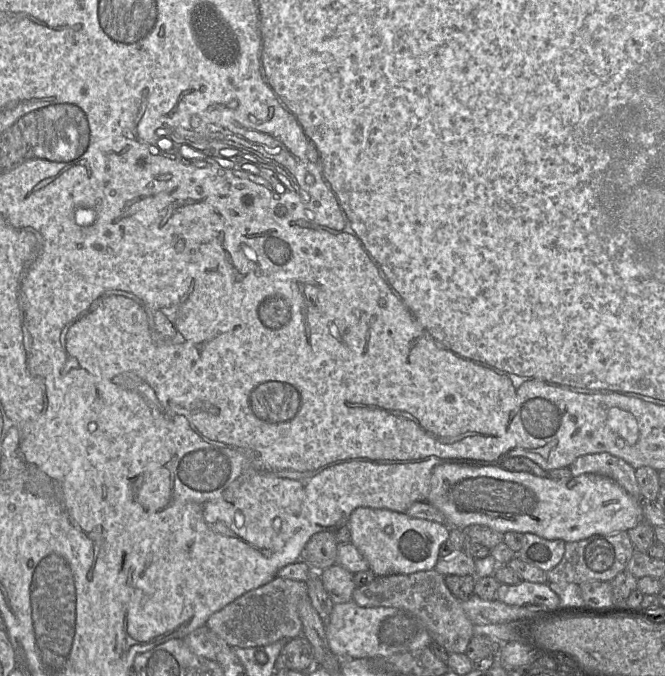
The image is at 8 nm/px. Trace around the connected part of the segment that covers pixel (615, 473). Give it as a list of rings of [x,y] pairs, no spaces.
[[[607,452],[579,456],[569,466],[573,477],[582,474],[597,474],[611,478],[629,495],[641,501],[635,468],[623,459]]]

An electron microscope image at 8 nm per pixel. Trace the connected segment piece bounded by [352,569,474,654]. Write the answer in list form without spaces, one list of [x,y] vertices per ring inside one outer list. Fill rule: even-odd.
[[[435,569],[411,574],[395,574],[375,579],[364,586],[356,587],[352,601],[361,607],[395,607],[406,610],[417,617],[430,634],[432,641],[442,645],[447,652],[465,653],[474,636],[474,623],[445,584],[444,577]]]

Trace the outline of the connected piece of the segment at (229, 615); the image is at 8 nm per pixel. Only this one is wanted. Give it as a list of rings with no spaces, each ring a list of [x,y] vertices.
[[[276,576],[267,584],[245,593],[212,614],[206,626],[230,647],[261,647],[281,639],[294,639],[303,636],[299,604],[305,598],[309,598],[305,581]]]

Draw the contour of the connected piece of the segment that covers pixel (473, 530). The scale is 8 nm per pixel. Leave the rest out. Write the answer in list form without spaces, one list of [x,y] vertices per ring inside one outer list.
[[[470,525],[462,531],[462,551],[474,560],[482,560],[503,542],[504,533],[484,525]]]

